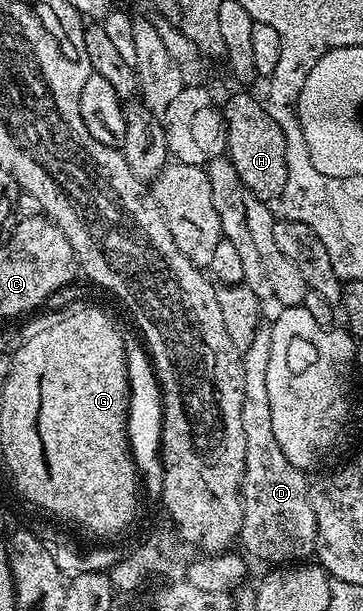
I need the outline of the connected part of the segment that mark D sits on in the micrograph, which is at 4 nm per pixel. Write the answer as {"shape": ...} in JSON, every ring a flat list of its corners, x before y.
{"shape":[[270,327,257,328,251,346,242,353,243,364,243,413,240,415,244,436,244,477,241,479,241,522,238,532,242,549,256,561,273,566,293,564,310,559,319,543,315,512,309,501,309,480,306,473,295,468,279,447,272,429,271,404,267,395,267,363,271,354]]}

